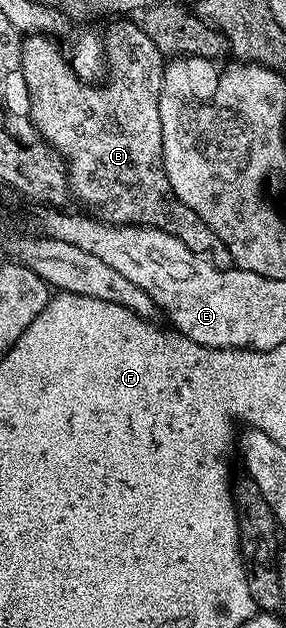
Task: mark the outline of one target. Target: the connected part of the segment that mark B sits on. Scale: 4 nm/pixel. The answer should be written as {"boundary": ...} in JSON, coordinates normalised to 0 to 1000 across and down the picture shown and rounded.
{"boundary":[[[409,30],[360,53],[374,127],[364,132],[283,129],[252,102],[213,86],[213,78],[154,51],[91,57],[73,67],[73,118],[87,127],[80,142],[101,151],[101,188],[171,234],[227,258],[241,279],[241,304],[297,326],[315,326],[322,344],[378,352],[388,358],[510,358],[521,365],[584,368],[612,374],[668,401],[769,428],[818,427],[808,400],[598,304],[598,291],[570,266],[563,245],[566,202],[556,196],[556,145],[563,121],[577,111],[570,88],[528,62],[500,51],[490,38],[451,30]]]}

